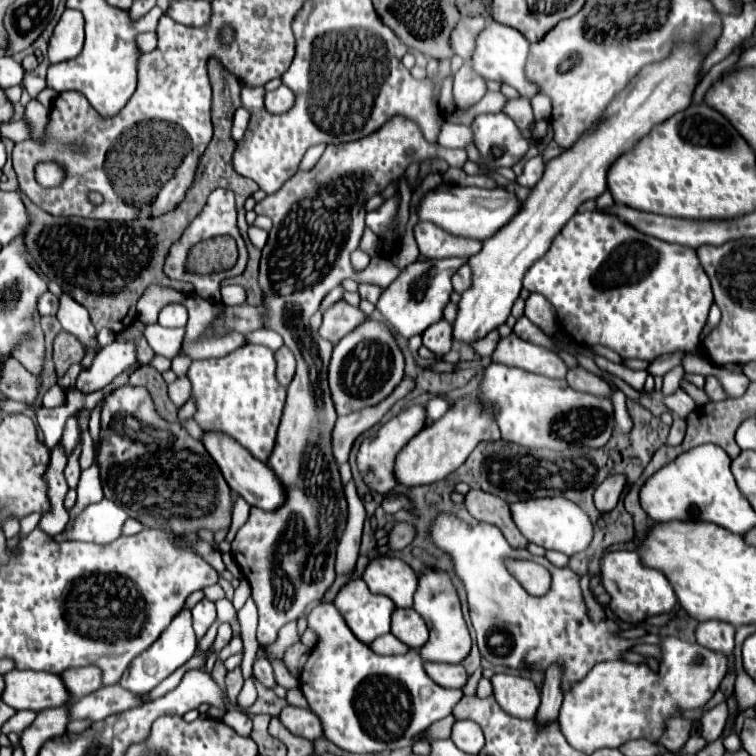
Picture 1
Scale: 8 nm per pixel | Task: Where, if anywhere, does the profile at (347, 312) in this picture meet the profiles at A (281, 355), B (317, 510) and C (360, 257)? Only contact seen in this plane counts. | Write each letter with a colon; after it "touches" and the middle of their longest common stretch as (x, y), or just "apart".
A: apart
B: touches (325, 338)
C: apart

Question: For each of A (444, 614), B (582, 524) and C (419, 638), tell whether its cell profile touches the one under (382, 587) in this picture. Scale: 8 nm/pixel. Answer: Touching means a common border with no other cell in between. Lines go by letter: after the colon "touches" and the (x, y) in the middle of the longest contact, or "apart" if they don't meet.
A: touches (415, 591)
B: apart
C: touches (405, 608)

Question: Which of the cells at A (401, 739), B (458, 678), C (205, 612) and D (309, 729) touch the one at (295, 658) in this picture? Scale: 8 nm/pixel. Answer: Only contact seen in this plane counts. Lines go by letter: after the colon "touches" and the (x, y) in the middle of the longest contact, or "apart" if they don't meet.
A: touches (304, 664)
B: apart
C: apart
D: apart

